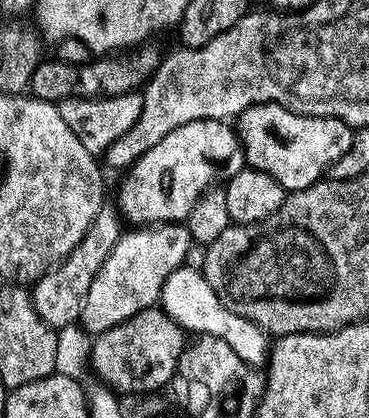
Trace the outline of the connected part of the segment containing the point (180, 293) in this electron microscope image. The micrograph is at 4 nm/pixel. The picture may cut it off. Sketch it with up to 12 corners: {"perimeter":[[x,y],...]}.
{"perimeter":[[174,269],[159,306],[185,332],[218,337],[249,367],[269,336],[222,305],[203,270]]}

